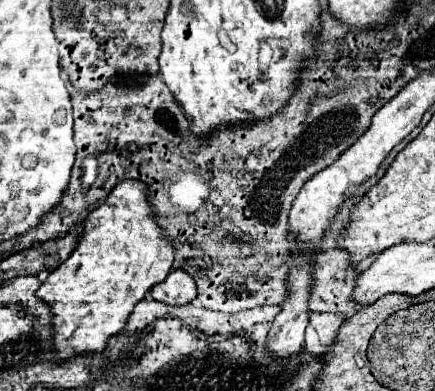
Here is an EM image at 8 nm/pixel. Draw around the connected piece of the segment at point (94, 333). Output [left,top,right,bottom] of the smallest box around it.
[36,179,196,363]

